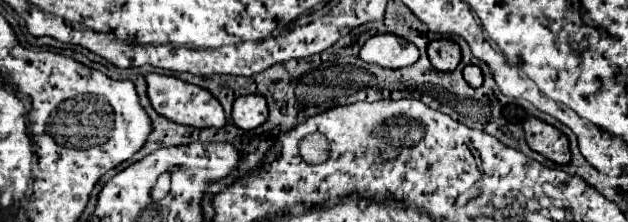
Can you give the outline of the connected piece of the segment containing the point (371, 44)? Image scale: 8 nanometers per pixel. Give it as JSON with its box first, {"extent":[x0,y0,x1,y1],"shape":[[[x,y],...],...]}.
{"extent":[360,34,418,68],"shape":[[[376,34],[360,50],[360,58],[368,64],[378,64],[382,68],[404,68],[418,60],[418,48],[394,34]]]}

